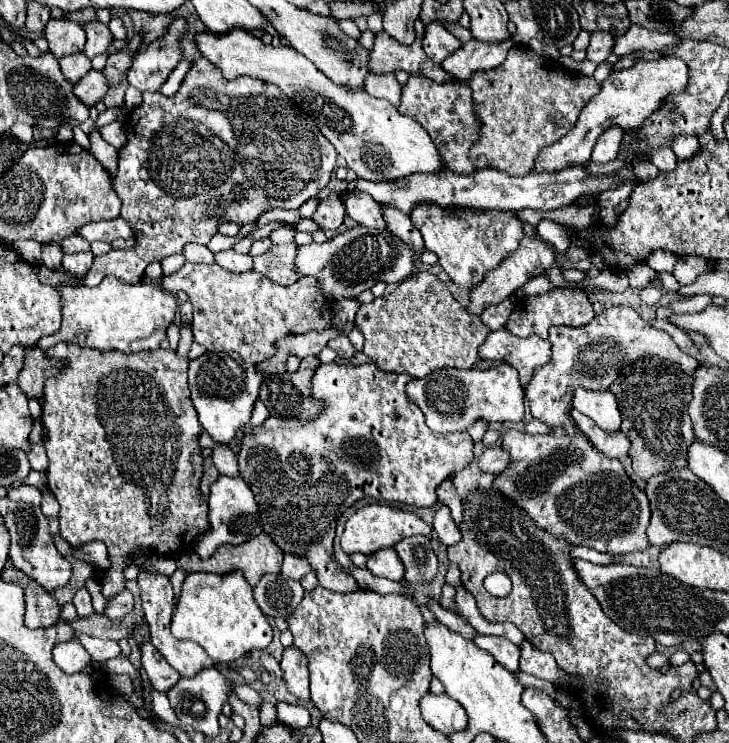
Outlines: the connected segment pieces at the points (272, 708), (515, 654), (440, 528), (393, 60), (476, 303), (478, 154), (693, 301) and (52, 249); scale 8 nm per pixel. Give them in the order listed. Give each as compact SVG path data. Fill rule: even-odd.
M262 702L260 706L260 724L275 724L277 722L276 706L269 702Z
M475 632L473 644L477 644L481 650L487 650L489 654L493 654L495 660L499 664L503 664L507 670L511 670L511 672L519 670L521 648L517 648L517 644L513 644L511 640L507 640L503 636L489 636L489 634Z
M439 506L435 510L435 518L433 518L433 530L437 532L439 540L445 544L445 546L451 546L453 542L459 542L461 534L451 518L451 510L447 506Z
M417 20L415 22L417 38L411 46L405 46L395 38L391 38L389 34L379 32L375 36L375 46L371 48L371 60L369 60L371 72L387 74L395 70L405 70L409 74L423 74L435 82L455 82L451 74L445 74L445 70L437 62L427 58L427 54L423 52L423 44L421 44L423 30L425 24Z
M525 224L525 238L523 238L521 246L517 248L517 252L509 254L509 256L501 262L501 266L497 266L497 268L491 270L489 274L485 274L485 282L481 282L481 286L477 286L477 288L471 290L471 304L469 304L469 308L467 308L471 314L477 314L477 316L479 316L487 306L499 304L501 300L509 298L511 292L521 290L531 278L535 278L535 276L545 276L545 274L547 274L547 270L555 263L555 256L553 256L553 252L551 252L547 246L543 246L541 242L537 242L537 240L533 238L533 232L535 232L535 226Z
M515 44L505 62L493 70L477 72L469 80L477 116L483 120L481 140L471 148L477 168L497 168L513 176L525 176L533 170L537 154L559 142L577 122L583 106L601 90L593 76L577 76L565 70L557 60L535 54L529 46Z
M708 294L697 295L685 301L676 301L676 306L670 305L673 313L696 313L703 311L712 302Z
M45 244L41 248L41 262L43 262L43 266L47 266L47 268L53 266L55 268L55 266L61 264L61 260L63 260L63 248L59 244Z

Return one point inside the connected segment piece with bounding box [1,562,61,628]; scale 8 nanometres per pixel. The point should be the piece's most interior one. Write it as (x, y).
(41, 610)

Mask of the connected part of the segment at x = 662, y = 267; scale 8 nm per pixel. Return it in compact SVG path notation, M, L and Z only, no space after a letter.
M657 250L647 258L647 264L655 270L655 272L671 272L673 266L677 262L675 254L669 254L665 250Z

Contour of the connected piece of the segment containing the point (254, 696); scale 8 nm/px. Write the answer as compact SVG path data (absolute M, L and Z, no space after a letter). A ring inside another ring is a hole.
M236 685L233 691L242 702L248 705L259 706L261 704L259 693L248 685Z

